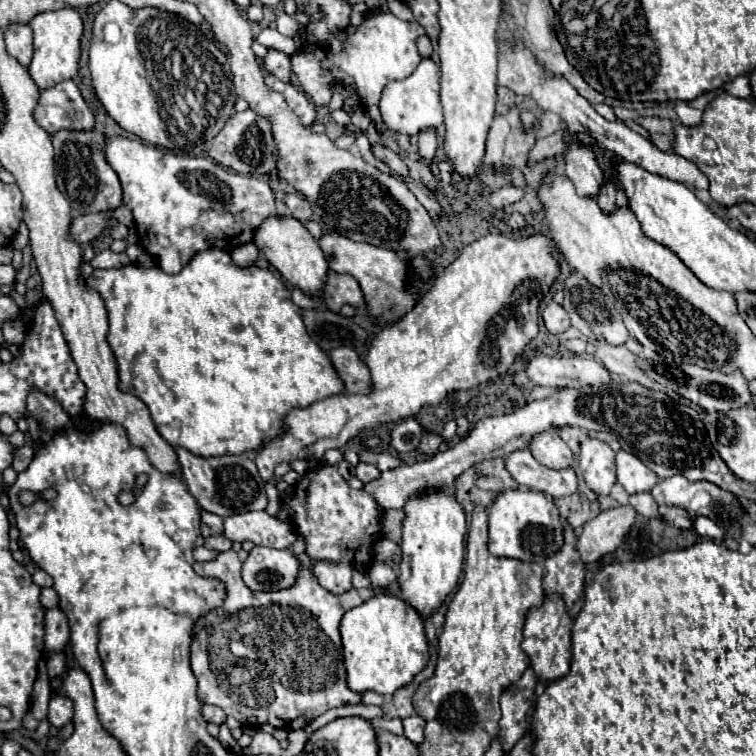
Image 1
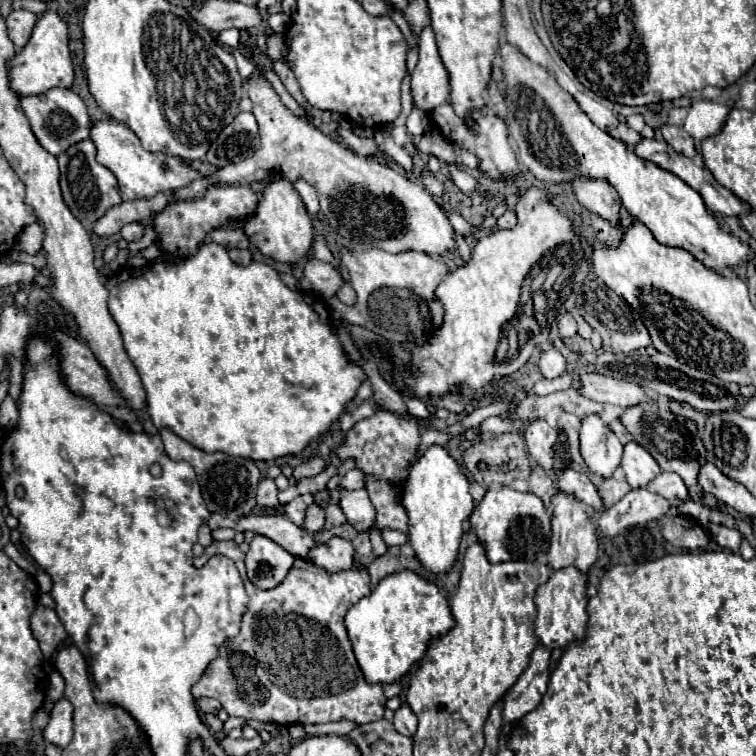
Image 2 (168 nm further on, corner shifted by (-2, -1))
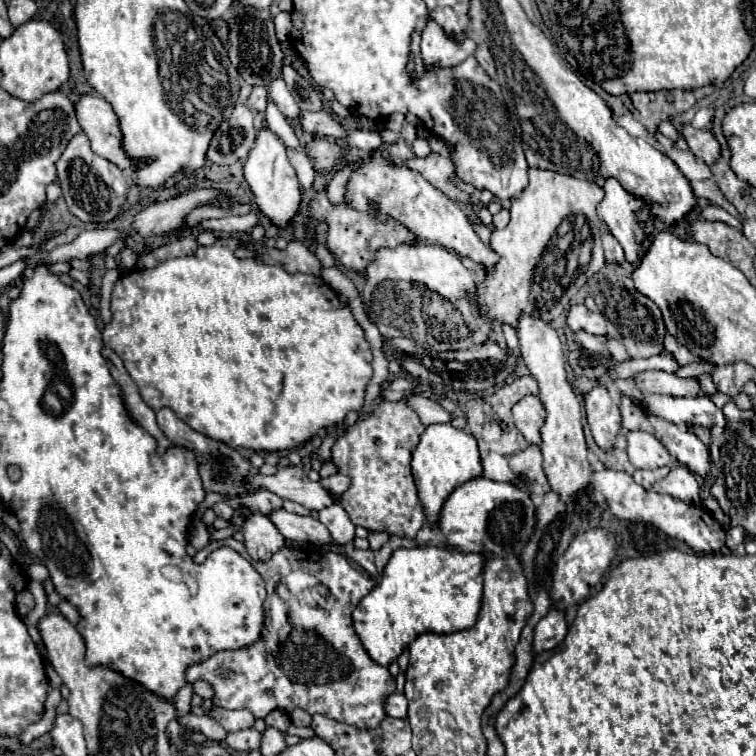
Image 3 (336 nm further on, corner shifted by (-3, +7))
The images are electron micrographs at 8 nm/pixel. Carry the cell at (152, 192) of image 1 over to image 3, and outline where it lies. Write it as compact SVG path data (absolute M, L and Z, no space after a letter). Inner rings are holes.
M87 93L77 99L75 111L83 133L91 141L91 149L119 169L131 169L131 161L121 147L123 135L111 105L99 93Z

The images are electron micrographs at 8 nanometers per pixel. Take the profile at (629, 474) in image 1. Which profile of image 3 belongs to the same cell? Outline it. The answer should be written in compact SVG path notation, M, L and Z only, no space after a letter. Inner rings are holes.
M641 429L627 433L627 453L635 469L657 469L673 463L663 443L655 435Z

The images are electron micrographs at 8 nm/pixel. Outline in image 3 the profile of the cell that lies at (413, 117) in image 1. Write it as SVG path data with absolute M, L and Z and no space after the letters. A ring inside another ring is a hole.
M433 19L427 21L421 33L421 55L427 67L451 67L473 55L477 43L465 35L465 39L455 39L447 35Z

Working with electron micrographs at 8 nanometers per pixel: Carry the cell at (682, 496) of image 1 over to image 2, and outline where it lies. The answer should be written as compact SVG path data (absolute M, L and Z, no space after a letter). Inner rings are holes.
M660 473L648 487L648 491L662 495L664 499L686 499L686 485L676 473Z

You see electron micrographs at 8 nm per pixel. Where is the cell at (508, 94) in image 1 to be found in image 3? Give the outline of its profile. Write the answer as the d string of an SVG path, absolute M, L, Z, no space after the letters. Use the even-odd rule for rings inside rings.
M479 43L479 45L477 45L475 59L479 61L479 65L487 71L487 75L489 75L491 79L497 77L497 75L495 75L495 63L493 63L493 57L491 57L491 53L489 53L489 49L487 49L485 43Z

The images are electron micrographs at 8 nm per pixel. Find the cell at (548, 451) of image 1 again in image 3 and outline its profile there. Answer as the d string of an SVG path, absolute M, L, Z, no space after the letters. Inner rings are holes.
M525 395L521 401L517 401L513 407L513 421L527 439L527 443L541 443L539 429L545 423L545 407L539 401L539 397Z

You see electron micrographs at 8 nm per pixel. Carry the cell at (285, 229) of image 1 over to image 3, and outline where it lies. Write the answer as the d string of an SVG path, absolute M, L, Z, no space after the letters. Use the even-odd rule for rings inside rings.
M267 127L257 129L257 137L255 137L255 145L247 155L245 161L245 181L249 183L251 191L255 193L255 203L259 205L261 213L265 217L269 217L275 225L285 227L297 213L299 203L301 203L301 185L299 179L289 163L287 157L287 147L283 145L283 141L269 131Z

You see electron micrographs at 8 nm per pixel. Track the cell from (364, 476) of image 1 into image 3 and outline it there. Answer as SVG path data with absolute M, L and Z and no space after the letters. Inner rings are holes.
M335 473L335 475L331 475L331 477L327 477L327 479L321 479L319 481L323 487L325 487L325 491L329 491L333 497L339 497L347 487L349 487L349 477L347 475L343 475L343 473Z

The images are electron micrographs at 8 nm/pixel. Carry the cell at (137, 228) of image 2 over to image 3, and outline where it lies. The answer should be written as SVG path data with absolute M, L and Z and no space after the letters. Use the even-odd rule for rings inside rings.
M189 189L169 201L151 203L143 211L139 211L133 217L133 227L143 237L177 231L193 209L217 203L221 201L221 197L225 199L225 193L221 189Z

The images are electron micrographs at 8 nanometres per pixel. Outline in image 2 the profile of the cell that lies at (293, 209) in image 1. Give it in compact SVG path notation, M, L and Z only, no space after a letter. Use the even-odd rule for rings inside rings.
M298 179L294 183L294 189L298 191L298 195L302 197L302 203L306 205L306 211L310 217L314 217L318 211L320 211L320 205L318 205L318 197L316 197L316 191L312 185L308 185L304 179Z

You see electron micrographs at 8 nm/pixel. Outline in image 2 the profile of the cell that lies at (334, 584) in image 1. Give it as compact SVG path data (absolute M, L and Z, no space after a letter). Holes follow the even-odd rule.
M330 539L326 545L316 545L310 549L308 559L326 571L348 571L354 565L354 547L346 539Z

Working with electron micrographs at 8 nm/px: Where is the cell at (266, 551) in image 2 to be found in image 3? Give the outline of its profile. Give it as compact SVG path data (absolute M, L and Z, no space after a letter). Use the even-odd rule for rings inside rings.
M259 511L245 519L241 531L245 535L245 547L255 561L267 561L285 545L285 539L273 521Z

